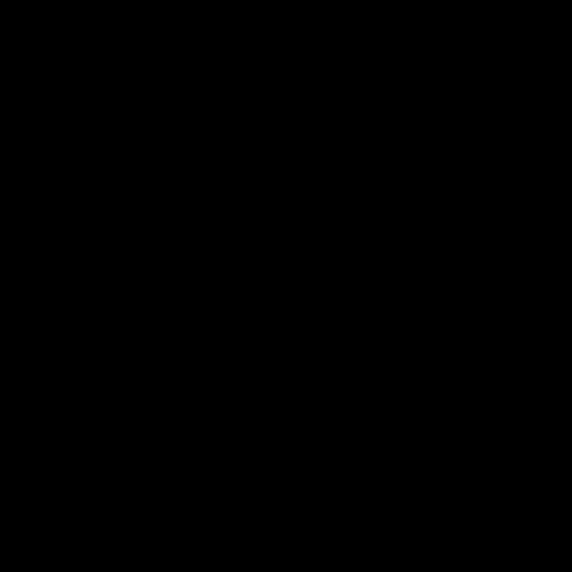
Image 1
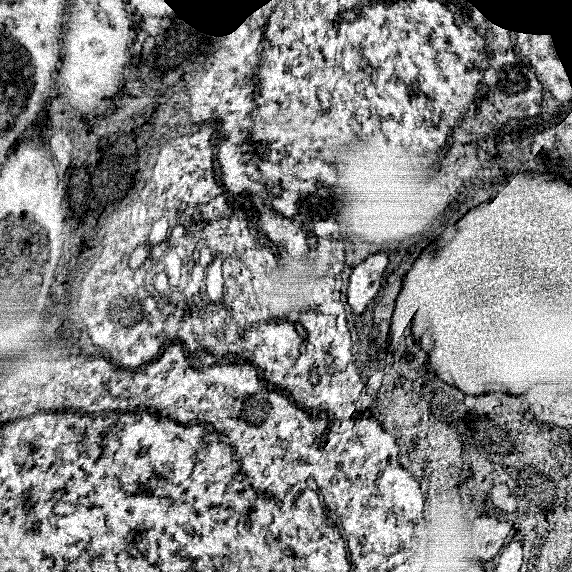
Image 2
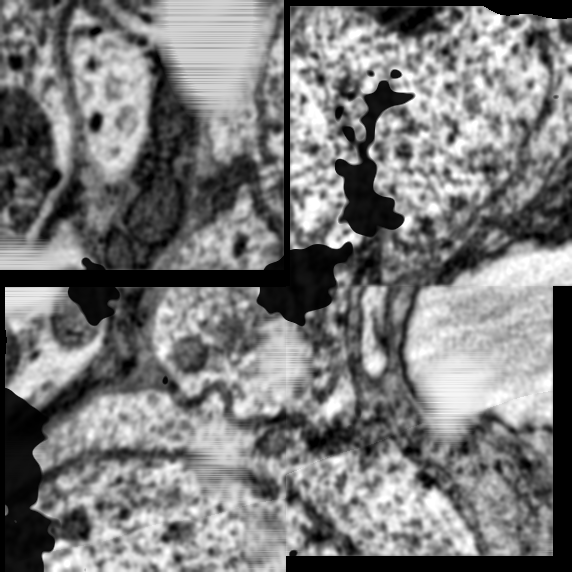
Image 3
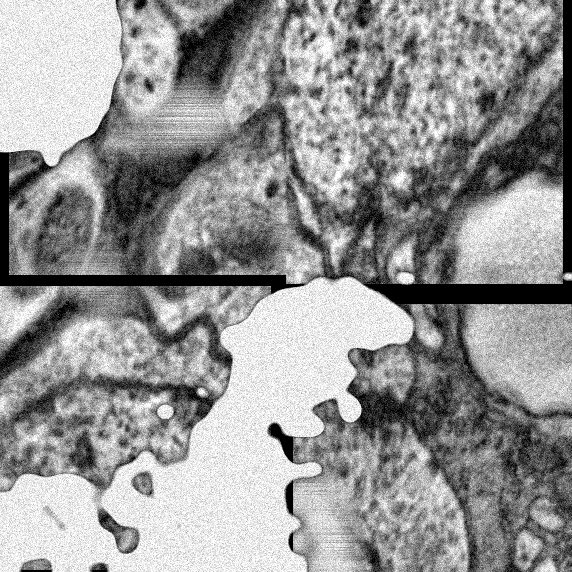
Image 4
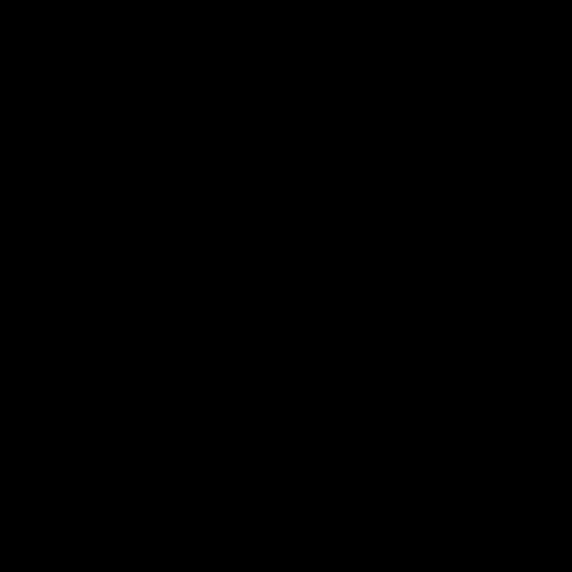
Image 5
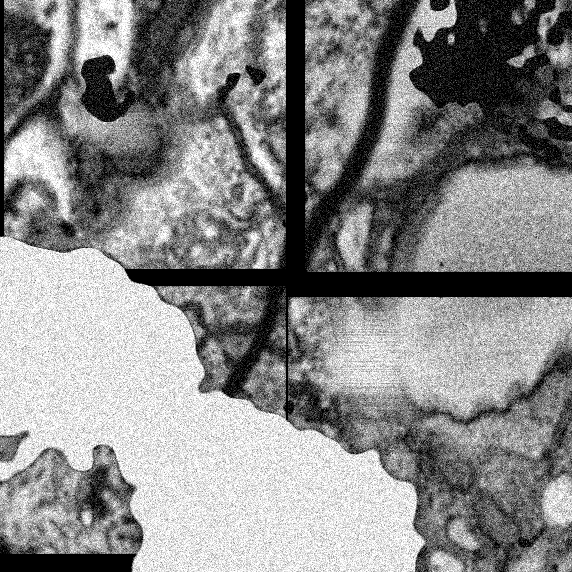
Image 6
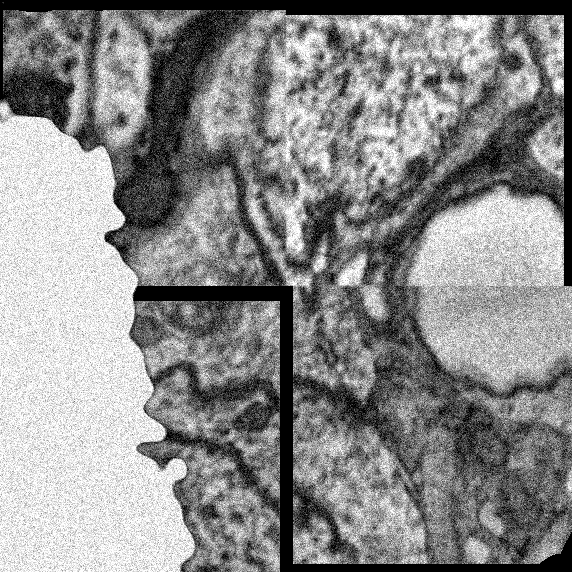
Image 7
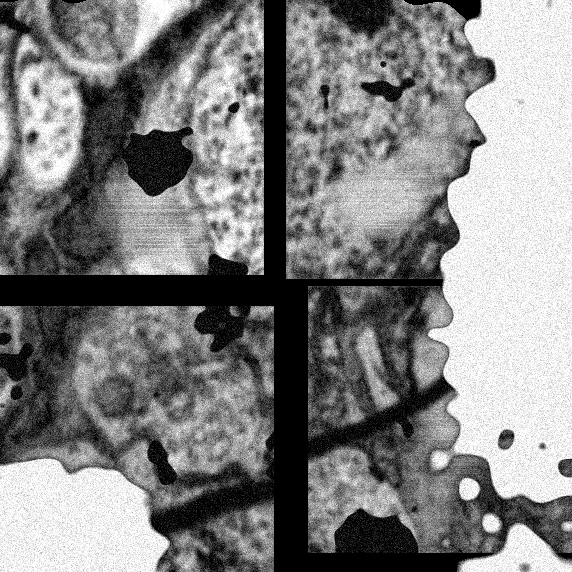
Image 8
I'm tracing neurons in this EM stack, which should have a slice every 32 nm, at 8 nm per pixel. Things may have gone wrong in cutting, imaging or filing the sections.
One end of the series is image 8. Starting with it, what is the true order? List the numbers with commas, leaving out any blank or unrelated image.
8, 3, 4, 7, 6, 2

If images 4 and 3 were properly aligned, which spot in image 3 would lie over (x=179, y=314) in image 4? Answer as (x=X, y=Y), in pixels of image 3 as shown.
(x=197, y=381)

